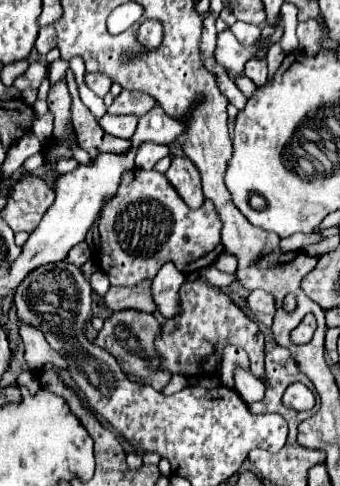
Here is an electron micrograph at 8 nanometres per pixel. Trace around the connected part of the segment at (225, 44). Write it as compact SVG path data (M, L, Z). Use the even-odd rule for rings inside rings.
M225 31L225 33L219 33L215 57L229 73L241 75L245 61L255 57L255 51L257 51L257 47L253 47L253 45L245 47L235 39L235 35L231 31Z

